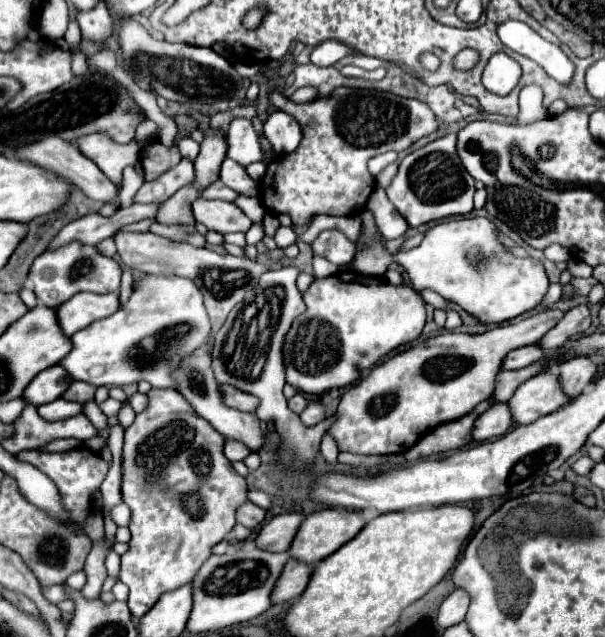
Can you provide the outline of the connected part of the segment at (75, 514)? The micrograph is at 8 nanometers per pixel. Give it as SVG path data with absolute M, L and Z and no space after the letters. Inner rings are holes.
M74 448L68 452L40 452L40 450L22 450L16 454L18 460L22 462L30 462L36 468L40 468L46 476L52 478L54 484L58 486L62 498L64 498L64 506L70 512L70 520L76 522L78 526L82 524L82 520L86 518L86 514L90 512L90 498L92 492L100 488L102 480L106 478L106 472L110 468L110 462L102 460L102 456L94 450L88 448Z

